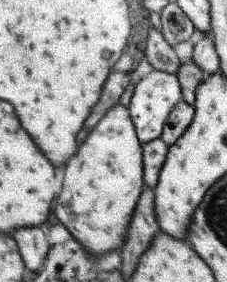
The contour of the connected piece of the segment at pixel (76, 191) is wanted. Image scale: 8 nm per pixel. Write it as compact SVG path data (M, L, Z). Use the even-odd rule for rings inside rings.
M119 102L91 129L63 167L63 187L53 213L84 253L99 258L121 249L142 186L142 147L127 107Z

